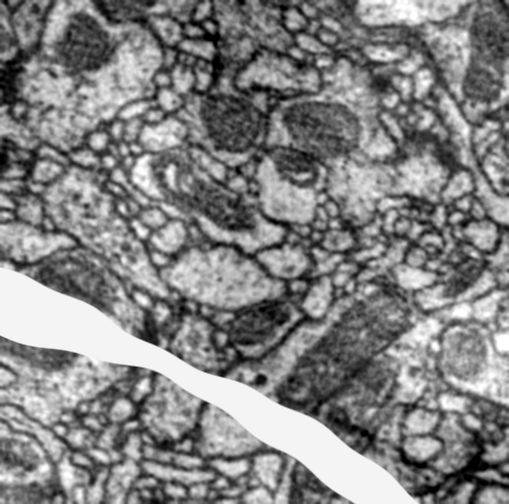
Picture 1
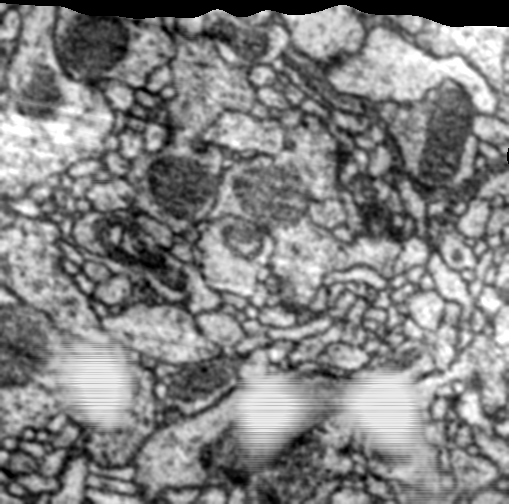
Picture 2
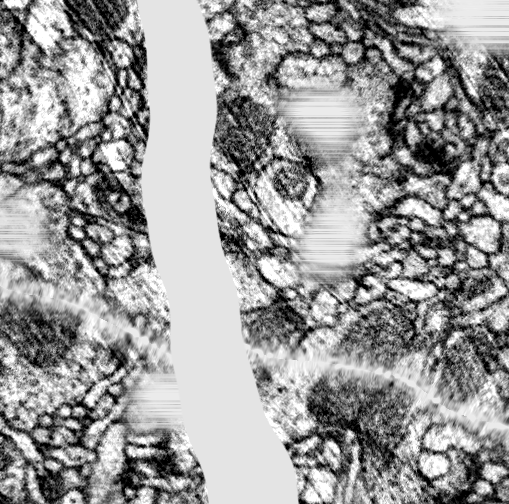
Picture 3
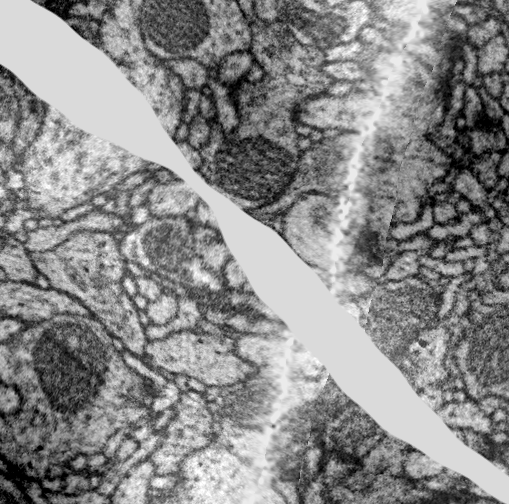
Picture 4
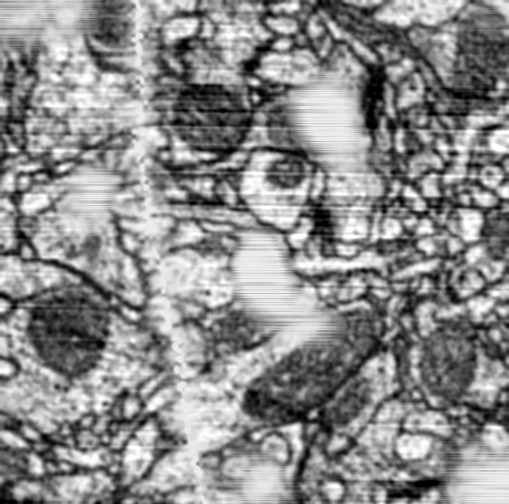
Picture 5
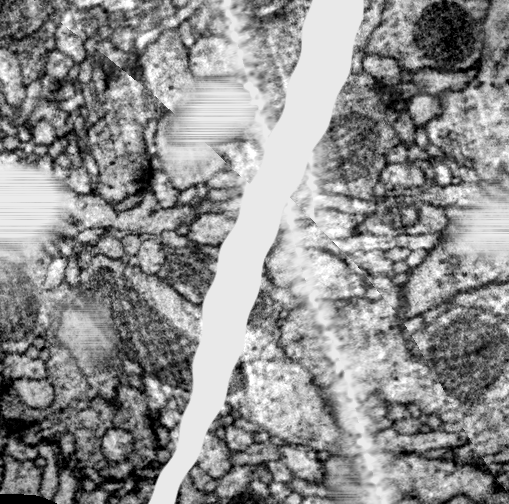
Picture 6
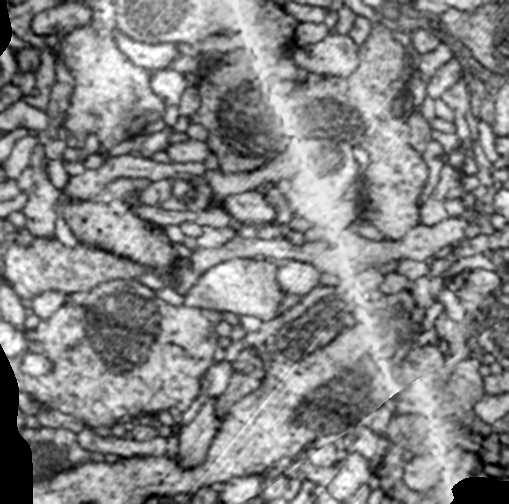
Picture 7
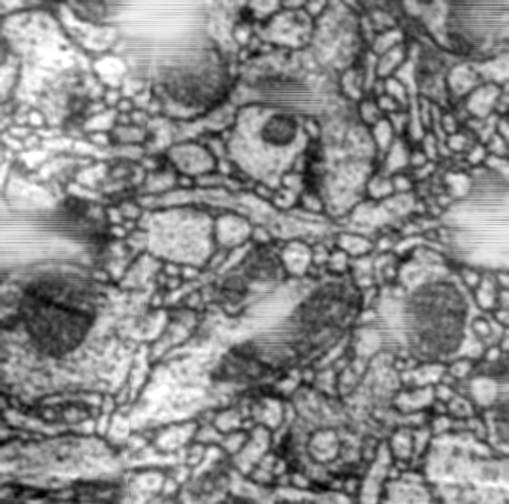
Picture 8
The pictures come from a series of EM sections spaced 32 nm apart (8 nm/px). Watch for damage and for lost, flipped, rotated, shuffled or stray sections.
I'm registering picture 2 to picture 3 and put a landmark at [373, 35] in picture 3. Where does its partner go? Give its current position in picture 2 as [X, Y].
[312, 101]

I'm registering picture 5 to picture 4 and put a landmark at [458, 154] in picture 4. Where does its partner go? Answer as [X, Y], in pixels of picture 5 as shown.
[396, 174]

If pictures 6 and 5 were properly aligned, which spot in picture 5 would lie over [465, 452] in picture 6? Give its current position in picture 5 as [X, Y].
[30, 461]

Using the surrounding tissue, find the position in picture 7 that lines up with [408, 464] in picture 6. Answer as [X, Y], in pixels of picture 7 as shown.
[140, 471]

